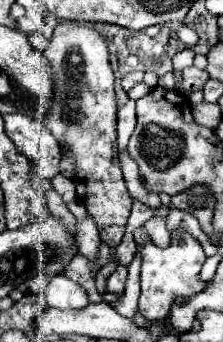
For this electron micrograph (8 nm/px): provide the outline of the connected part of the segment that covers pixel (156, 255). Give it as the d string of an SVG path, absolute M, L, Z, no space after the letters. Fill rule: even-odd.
M143 227L134 230L134 240L136 246L140 247L140 254L142 254L142 266L140 266L140 314L150 320L152 324L158 326L166 326L166 320L170 316L170 308L176 296L190 296L196 292L206 290L206 282L200 280L200 270L202 264L206 260L206 254L200 246L200 242L186 234L186 232L178 232L174 234L174 244L168 246L166 250L153 244L149 235Z

